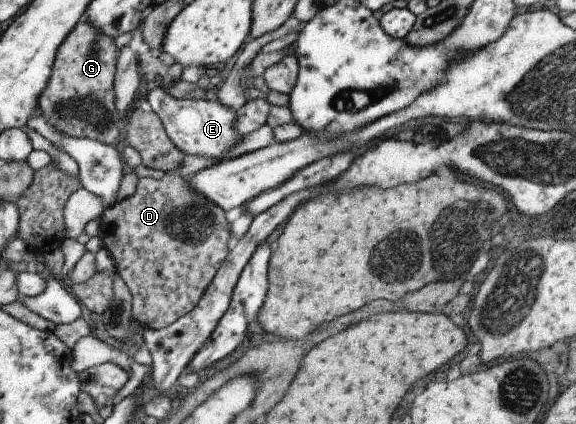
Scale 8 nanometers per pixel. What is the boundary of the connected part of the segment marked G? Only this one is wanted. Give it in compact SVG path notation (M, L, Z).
M86 20L78 21L57 49L47 86L37 99L36 108L49 126L67 137L119 146L122 114L114 104L112 87L119 51L114 39L90 27Z

